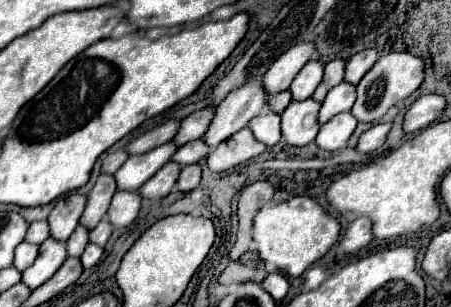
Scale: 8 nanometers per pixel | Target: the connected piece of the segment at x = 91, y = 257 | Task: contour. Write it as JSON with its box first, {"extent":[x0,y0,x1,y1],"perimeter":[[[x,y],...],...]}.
{"extent":[82,243,104,267],"perimeter":[[[90,243],[88,247],[86,247],[86,251],[82,253],[82,265],[84,267],[94,267],[98,261],[100,261],[100,257],[102,257],[102,253],[104,253],[104,249],[100,247],[100,245],[96,245],[96,243]]]}

